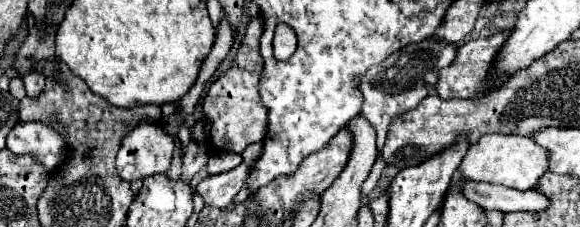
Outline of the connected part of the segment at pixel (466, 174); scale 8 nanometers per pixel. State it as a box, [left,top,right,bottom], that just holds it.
[457,134,549,190]

